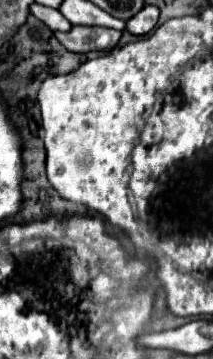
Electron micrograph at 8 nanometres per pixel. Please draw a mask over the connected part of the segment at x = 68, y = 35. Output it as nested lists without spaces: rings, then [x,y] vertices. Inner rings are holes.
[[[74,25],[70,31],[62,33],[62,31],[56,31],[56,39],[68,47],[68,51],[72,53],[88,53],[90,49],[96,49],[94,41],[100,33],[104,33],[108,29],[104,27],[80,27],[80,25]],[[90,33],[92,33],[92,43],[90,43]]]

